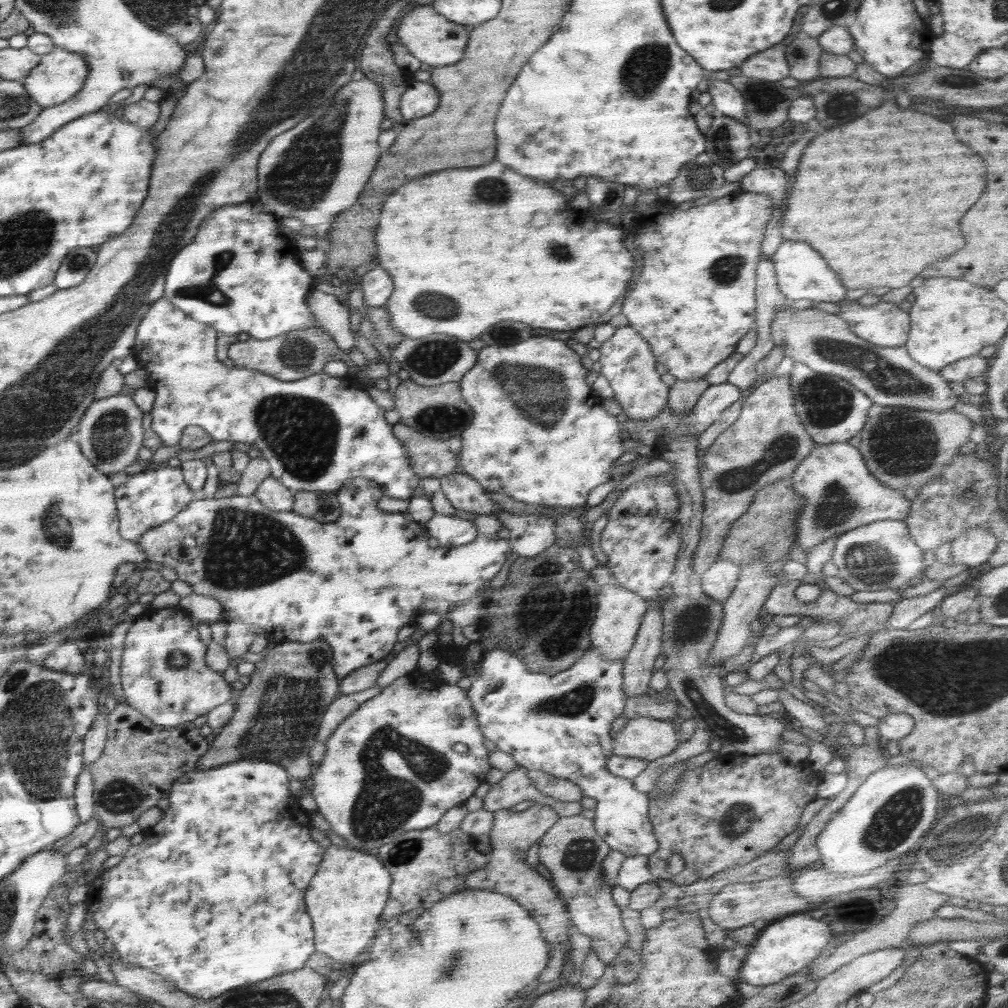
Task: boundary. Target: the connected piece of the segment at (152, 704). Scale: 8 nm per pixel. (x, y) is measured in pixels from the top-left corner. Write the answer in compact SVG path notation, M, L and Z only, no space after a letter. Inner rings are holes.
M180 610L162 612L164 616L156 612L150 618L138 618L131 626L124 639L120 682L128 705L139 709L153 724L174 728L230 701L232 687L206 664L207 645L200 640L196 626L182 618ZM166 612L180 616L170 618Z

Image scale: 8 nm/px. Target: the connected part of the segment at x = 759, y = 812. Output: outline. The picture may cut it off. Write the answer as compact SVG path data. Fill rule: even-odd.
M774 752L756 754L756 756L736 756L736 758L738 758L738 762L744 762L744 764L738 764L738 766L732 768L732 762L726 762L724 758L717 756L707 764L704 764L704 766L686 770L684 781L679 784L677 791L673 794L674 798L672 798L672 800L668 800L666 804L664 804L664 802L656 802L656 800L649 802L649 821L652 823L653 833L658 841L657 851L648 856L650 871L653 879L655 878L655 882L664 880L669 883L686 886L694 882L699 882L700 880L707 880L708 878L715 876L718 872L723 872L729 868L748 864L755 858L772 850L772 848L774 848L774 846L776 846L785 836L788 836L788 834L797 828L797 824L800 822L800 816L802 816L804 808L808 803L811 803L816 799L818 785L826 776L826 774L820 774L820 772L812 772L805 763L790 763L789 761L782 759L782 756L779 753ZM768 767L773 769L772 774L770 774L770 776L764 776L762 771ZM671 854L680 854L684 859L684 871L680 872L680 874L670 874L670 872L668 872L668 860L670 860Z

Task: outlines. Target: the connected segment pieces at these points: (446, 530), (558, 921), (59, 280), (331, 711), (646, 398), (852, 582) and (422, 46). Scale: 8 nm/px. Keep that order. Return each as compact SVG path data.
M434 513L424 527L429 538L435 538L440 547L447 549L466 545L477 538L477 530L473 521L465 520L454 515L446 516Z
M537 803L532 804L524 812L516 813L510 808L495 811L493 814L495 819L489 835L494 851L486 854L489 863L484 868L478 868L478 871L466 876L466 884L470 888L488 889L504 896L511 896L531 912L539 924L543 939L550 948L547 968L539 974L538 980L552 987L560 978L564 957L570 948L566 932L571 925L566 926L566 917L564 917L567 906L564 898L557 897L550 885L551 882L542 877L536 868L530 868L525 863L525 859L530 846L539 841L546 831L556 824L559 819L558 814L550 806L541 806Z
M90 247L76 248L76 252L72 252L68 260L64 260L64 268L59 269L60 276L55 276L53 285L60 290L79 287L94 267L94 260L96 254L90 250Z
M379 686L368 687L366 690L352 694L340 694L336 697L323 714L316 733L315 742L325 742L332 735L337 724L344 720L344 717L352 714L366 699L375 697L376 695L381 696L381 688Z
M624 326L616 329L615 334L598 348L601 354L599 362L602 364L599 372L607 378L614 390L614 399L629 419L635 422L635 426L652 420L664 410L668 403L669 386L662 382L661 375L656 371L657 359L648 342L634 328Z
M879 520L841 534L834 544L830 565L835 574L856 591L905 589L914 578L924 573L923 551L910 536L907 524L901 520Z
M433 4L419 5L406 13L398 26L396 36L400 44L408 48L427 68L456 64L465 56L470 30L468 25L453 23L435 12Z

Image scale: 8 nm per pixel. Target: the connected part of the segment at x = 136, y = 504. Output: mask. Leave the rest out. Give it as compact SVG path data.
M180 464L146 466L144 471L131 475L128 482L120 485L119 532L136 543L149 528L159 527L175 518L194 502L194 492L183 476Z

